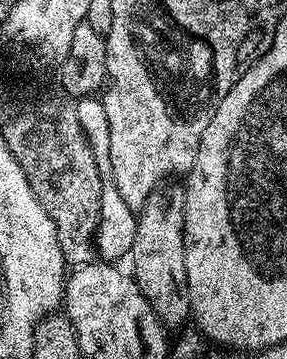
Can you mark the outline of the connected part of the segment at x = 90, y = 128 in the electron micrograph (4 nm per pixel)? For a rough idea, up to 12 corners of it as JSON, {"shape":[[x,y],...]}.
{"shape":[[102,98],[76,102],[77,121],[101,177],[95,250],[126,260],[137,215],[119,199],[109,165],[109,119]]}

